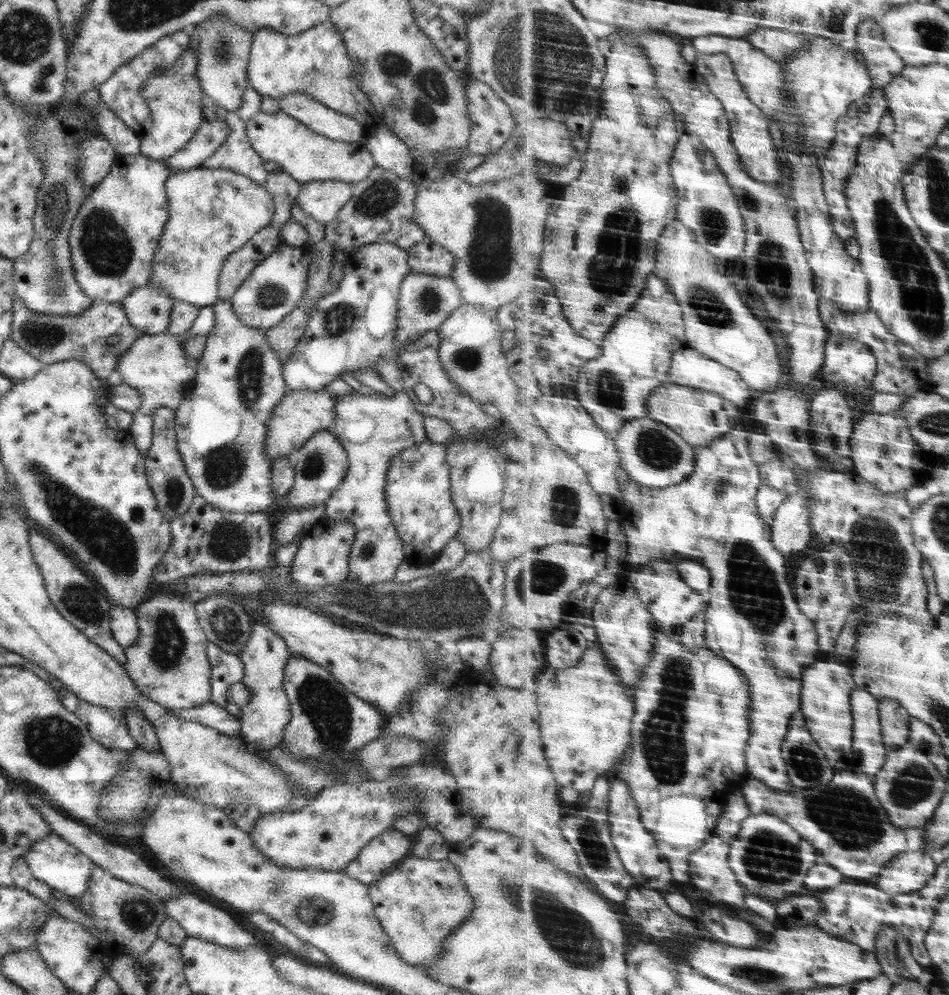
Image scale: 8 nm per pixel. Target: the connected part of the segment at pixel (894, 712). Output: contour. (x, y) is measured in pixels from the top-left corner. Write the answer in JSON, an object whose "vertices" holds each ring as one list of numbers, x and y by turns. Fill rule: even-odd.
{"vertices":[[898,699,881,700,884,743,888,752,894,752,911,741,914,718,915,716]]}

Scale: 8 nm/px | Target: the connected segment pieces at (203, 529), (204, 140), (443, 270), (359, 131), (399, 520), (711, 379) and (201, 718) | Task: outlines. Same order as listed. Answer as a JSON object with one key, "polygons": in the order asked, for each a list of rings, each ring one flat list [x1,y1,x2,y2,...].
{"polygons":[[[196,495,188,511,171,520,172,546,152,573,154,590,192,575,234,573,244,569,262,571,272,558,273,514,237,513,213,508]],[[205,120,196,134,174,156,164,160,171,170,187,171,202,167,203,163,224,144,228,136,228,125,220,121]],[[430,240,418,242,406,251,411,272,450,277,454,270,454,255,444,246]],[[292,92,279,100,279,106,288,116,292,116,314,132,332,140,342,142,362,142,366,126,351,116,336,113,319,103,308,93]],[[426,440,418,446,406,448,406,450,398,452,396,456,392,456,388,466,388,474,386,474,384,491,392,523,396,525,398,537,404,543,404,560,410,561,410,564,429,564,440,554,440,550,444,550,444,546,448,542,452,542,452,538,456,538,456,534,460,530,460,513,452,501,450,467,446,462,444,444,434,444,434,442]],[[686,345,675,356,673,370,668,383,680,384,681,386,696,388,701,391,716,392,740,408,746,406,752,399,757,398,757,393,748,385,747,381,743,380,738,370,721,364,715,358,700,352,698,349]],[[210,702,204,704,204,706,200,706,200,708,176,710,172,713,178,715,180,719,210,726,210,728,214,728,225,735,240,736,242,734,242,731,240,731,239,717,228,713,226,709,220,707,220,705,216,703]]]}

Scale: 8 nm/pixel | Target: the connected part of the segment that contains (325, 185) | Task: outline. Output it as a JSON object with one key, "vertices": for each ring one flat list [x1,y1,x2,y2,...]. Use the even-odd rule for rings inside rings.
{"vertices":[[340,180,301,183,296,205,306,216,327,225,350,200,352,185]]}

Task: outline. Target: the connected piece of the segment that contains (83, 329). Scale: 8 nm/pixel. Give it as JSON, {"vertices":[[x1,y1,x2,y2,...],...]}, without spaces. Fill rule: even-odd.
{"vertices":[[16,296,12,304,12,324,10,338,18,346,33,356,43,365,60,363,66,360,76,360,83,363,102,381,112,380,112,385,120,385,121,379,116,371,120,355,132,346,134,340,142,335,142,330,132,326,125,309,120,303,104,302,96,299,92,306,79,316,46,316,30,312,24,308,22,300],[118,336,118,343,110,345,108,338]]}

